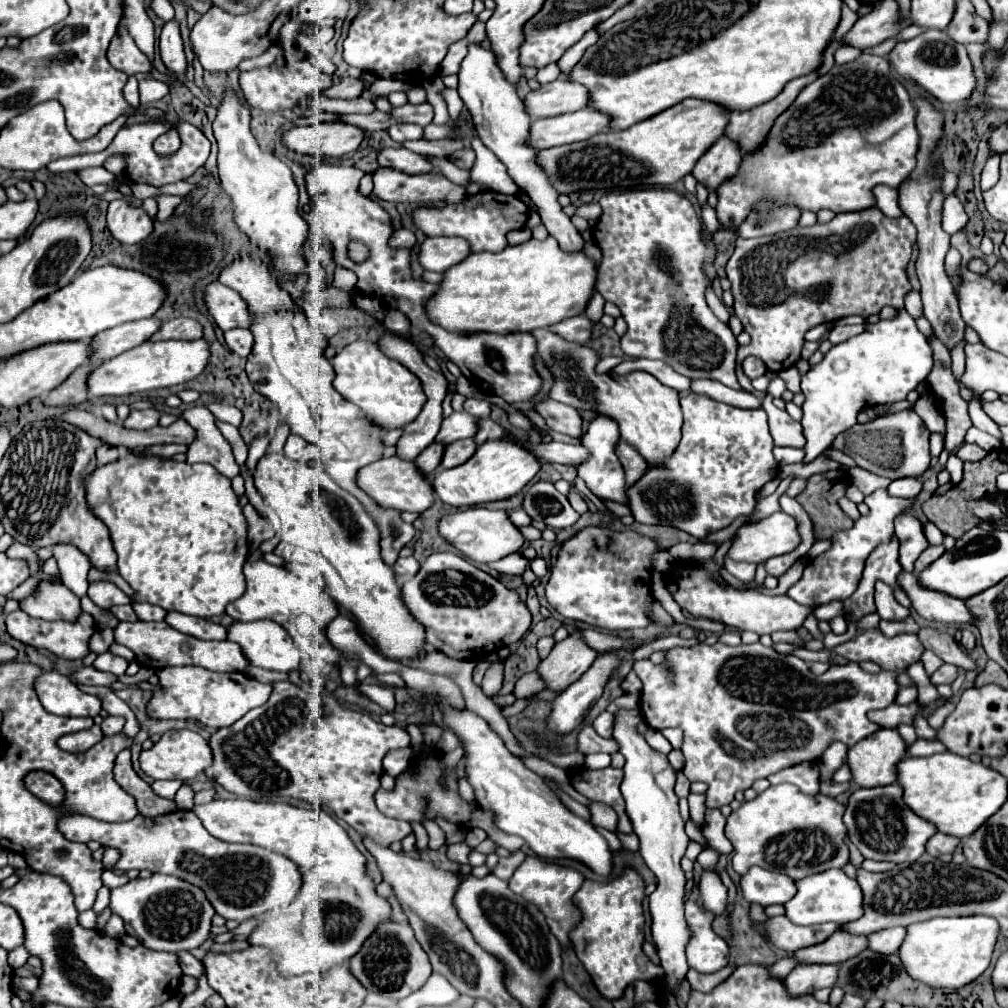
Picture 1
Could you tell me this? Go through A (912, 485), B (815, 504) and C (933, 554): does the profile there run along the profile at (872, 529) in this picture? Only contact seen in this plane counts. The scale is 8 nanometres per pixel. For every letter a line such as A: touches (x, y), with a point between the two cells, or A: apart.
A: touches (898, 496)
B: touches (842, 529)
C: apart

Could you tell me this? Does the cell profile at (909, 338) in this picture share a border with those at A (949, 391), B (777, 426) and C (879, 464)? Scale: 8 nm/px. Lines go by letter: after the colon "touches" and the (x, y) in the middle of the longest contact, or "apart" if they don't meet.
A: touches (933, 360)
B: touches (803, 435)
C: touches (842, 433)

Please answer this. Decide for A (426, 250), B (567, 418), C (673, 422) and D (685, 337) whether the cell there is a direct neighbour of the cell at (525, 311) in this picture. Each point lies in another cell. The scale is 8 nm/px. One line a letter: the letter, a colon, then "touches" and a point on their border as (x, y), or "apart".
A: touches (456, 263)
B: apart
C: touches (540, 328)
D: touches (596, 278)

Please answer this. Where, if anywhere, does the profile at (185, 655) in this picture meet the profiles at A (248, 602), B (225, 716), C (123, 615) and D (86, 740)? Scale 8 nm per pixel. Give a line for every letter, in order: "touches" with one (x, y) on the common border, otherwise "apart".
A: apart
B: touches (201, 667)
C: touches (128, 621)
D: apart

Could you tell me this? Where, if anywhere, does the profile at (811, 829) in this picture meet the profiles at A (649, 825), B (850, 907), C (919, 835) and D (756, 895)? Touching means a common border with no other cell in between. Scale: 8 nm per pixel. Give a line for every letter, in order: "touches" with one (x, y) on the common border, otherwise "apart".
A: apart
B: touches (818, 873)
C: touches (843, 821)
D: touches (769, 869)

